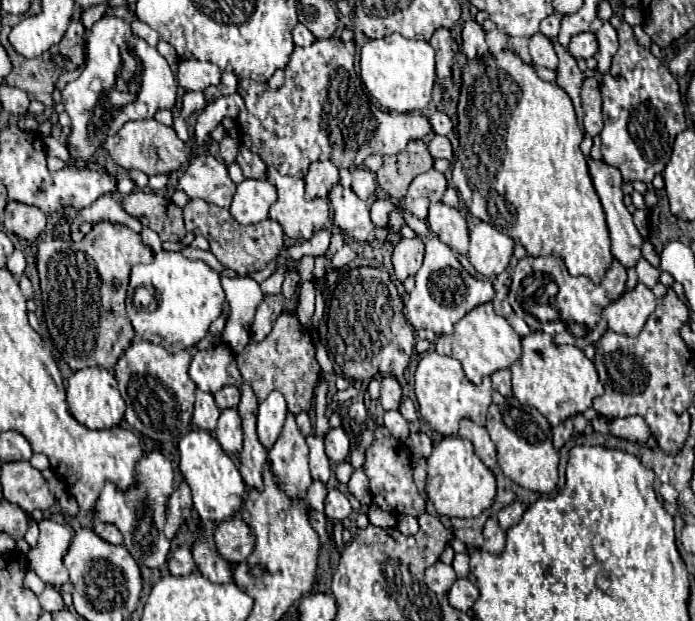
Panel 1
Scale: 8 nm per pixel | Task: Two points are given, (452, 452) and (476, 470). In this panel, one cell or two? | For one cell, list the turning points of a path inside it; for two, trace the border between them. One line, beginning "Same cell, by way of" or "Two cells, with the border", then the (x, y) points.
Same cell, by way of (475, 474)

